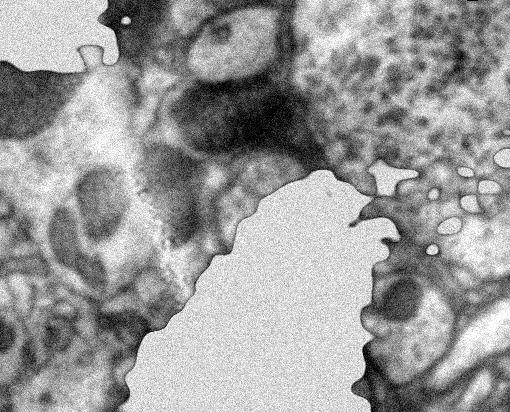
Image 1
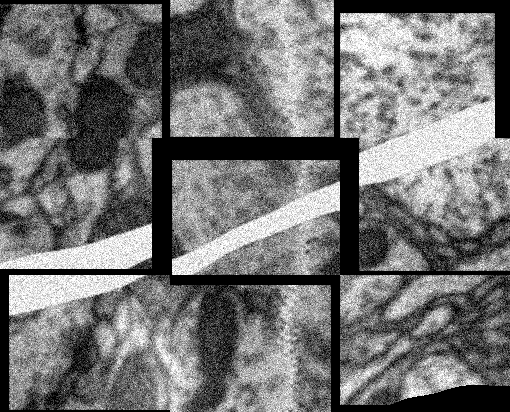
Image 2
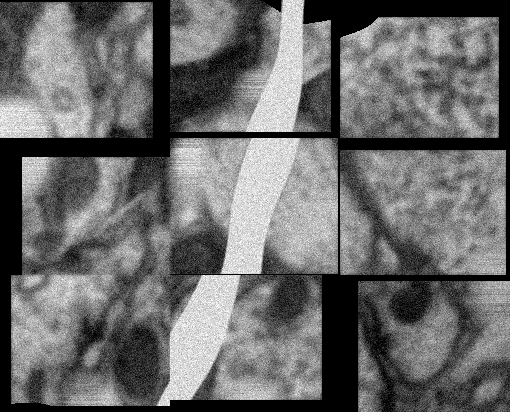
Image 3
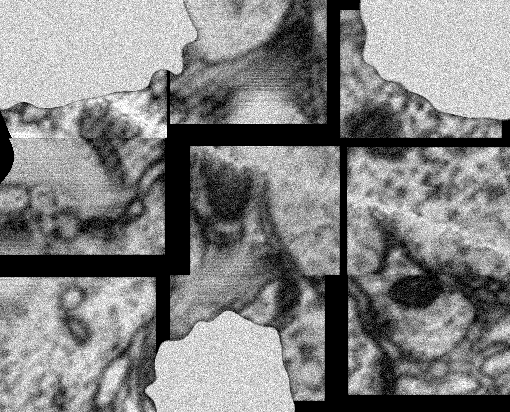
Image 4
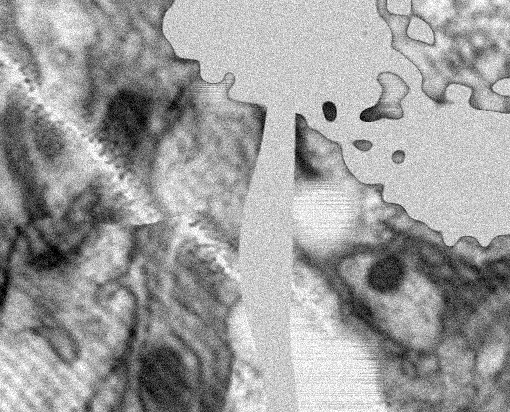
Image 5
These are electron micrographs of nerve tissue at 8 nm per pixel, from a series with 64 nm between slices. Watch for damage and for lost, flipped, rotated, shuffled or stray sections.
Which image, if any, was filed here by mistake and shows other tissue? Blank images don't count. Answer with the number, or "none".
none

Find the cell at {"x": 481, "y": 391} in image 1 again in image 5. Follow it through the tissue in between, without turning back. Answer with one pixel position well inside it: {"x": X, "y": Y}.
{"x": 492, "y": 361}

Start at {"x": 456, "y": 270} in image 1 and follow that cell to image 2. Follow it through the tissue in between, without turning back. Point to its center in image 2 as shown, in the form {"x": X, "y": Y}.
{"x": 439, "y": 237}

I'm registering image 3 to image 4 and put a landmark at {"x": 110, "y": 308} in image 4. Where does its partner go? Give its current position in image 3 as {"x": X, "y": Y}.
{"x": 75, "y": 287}

